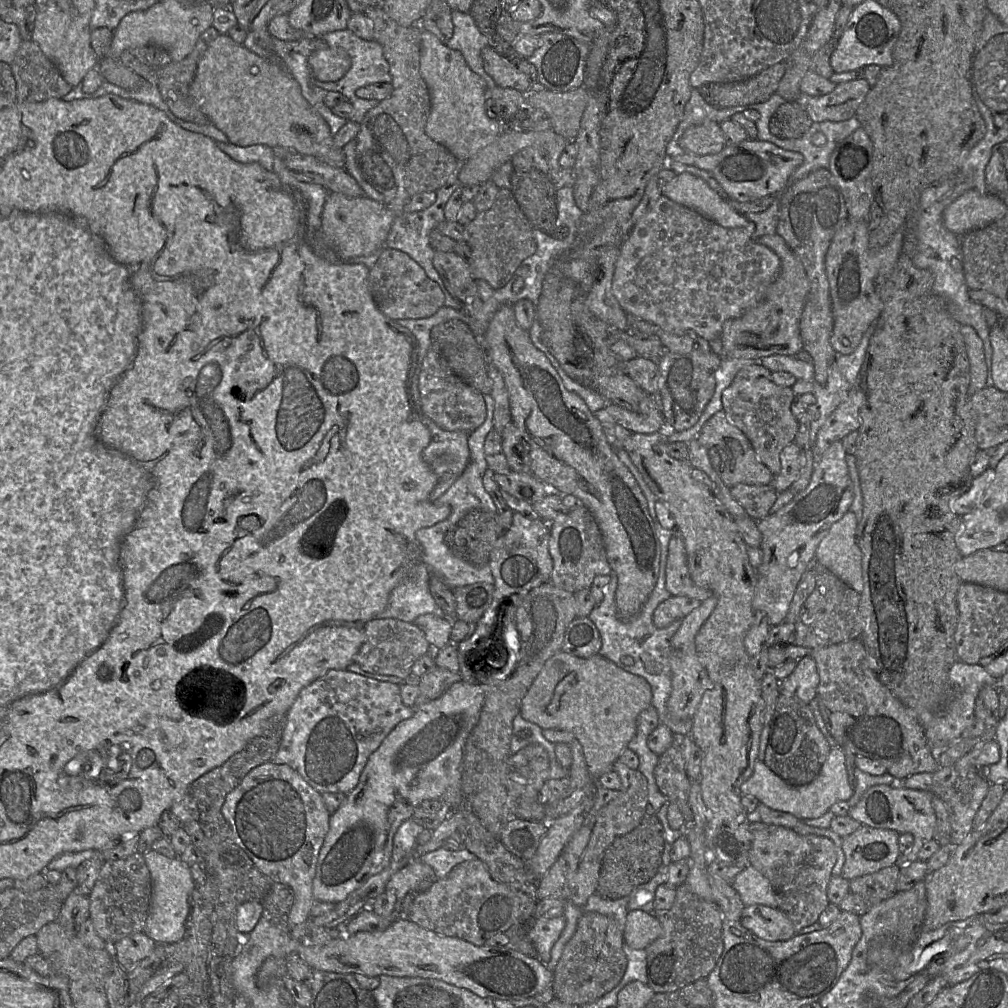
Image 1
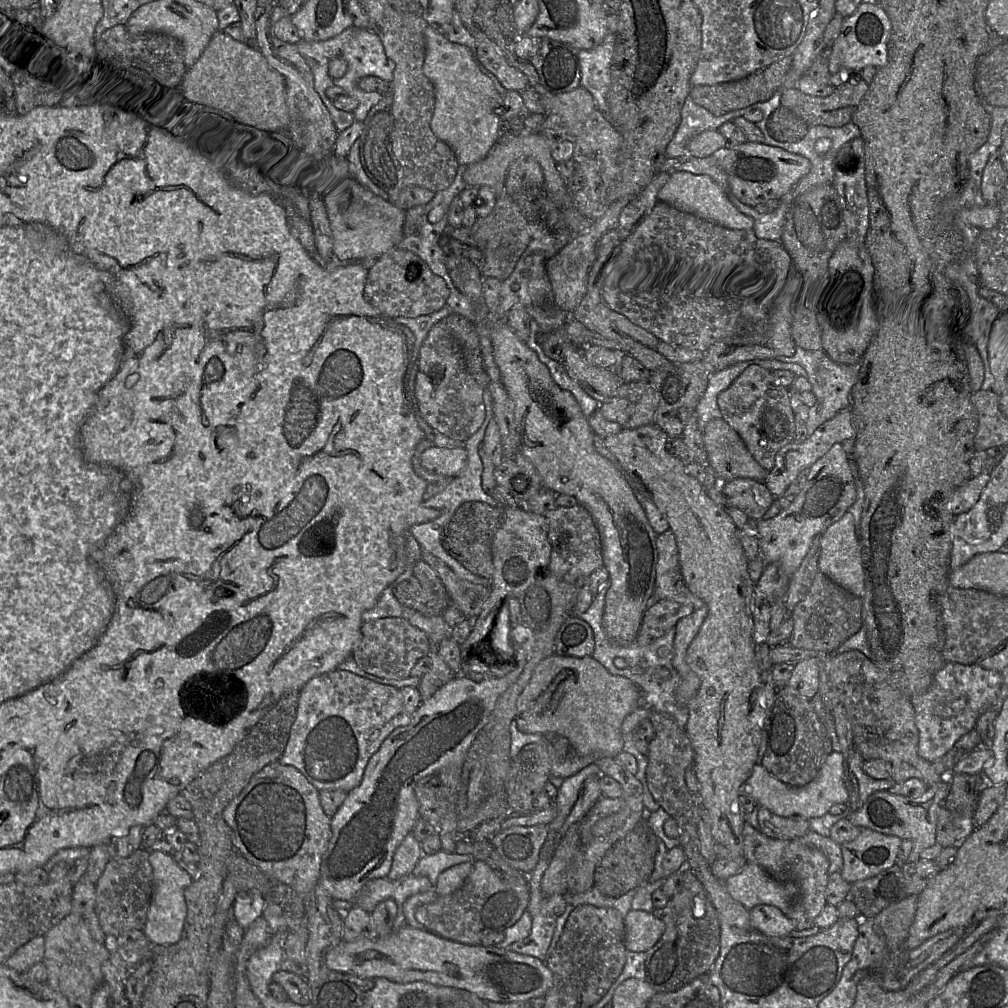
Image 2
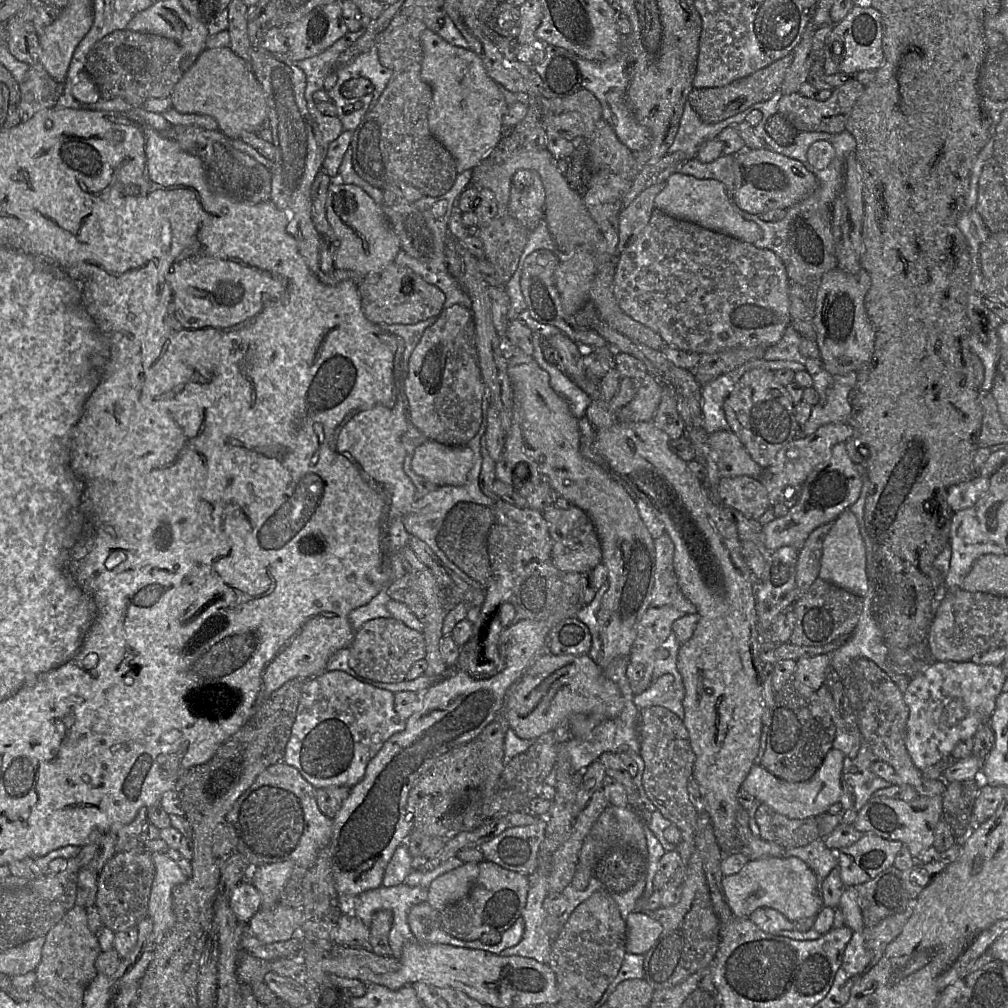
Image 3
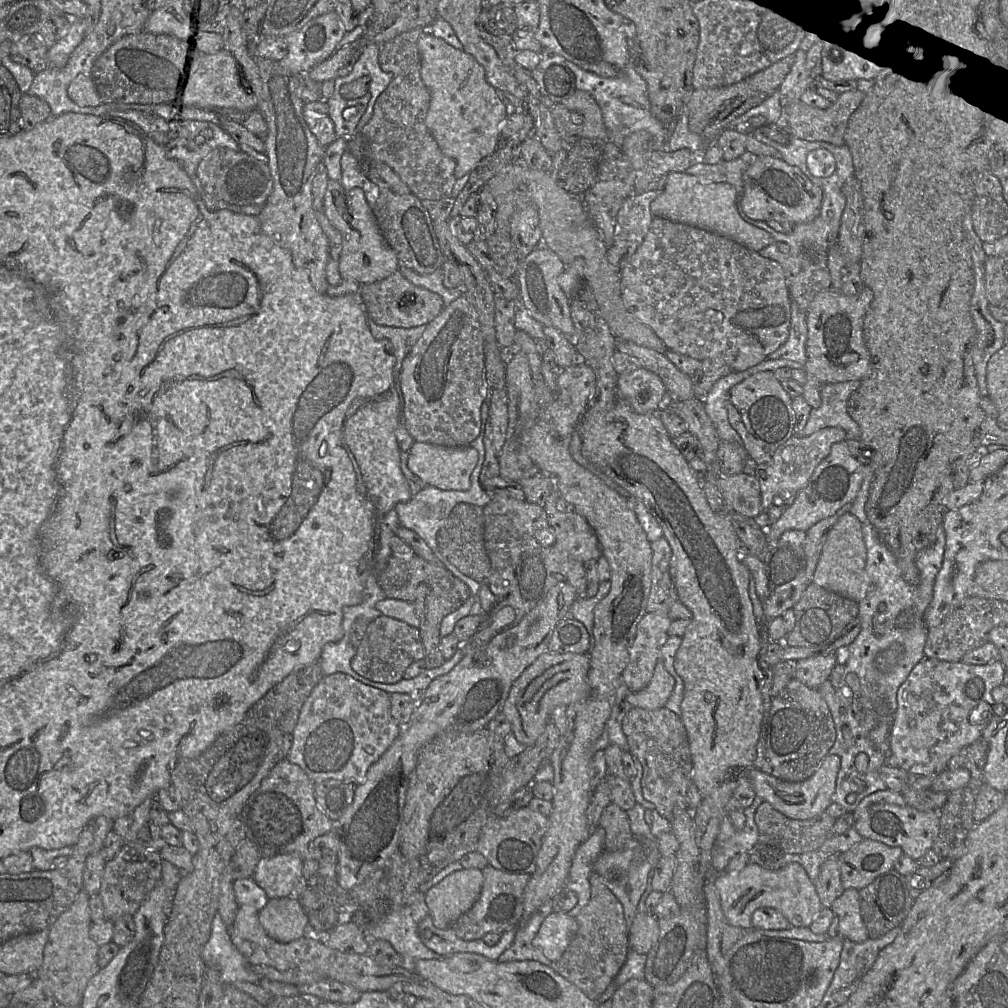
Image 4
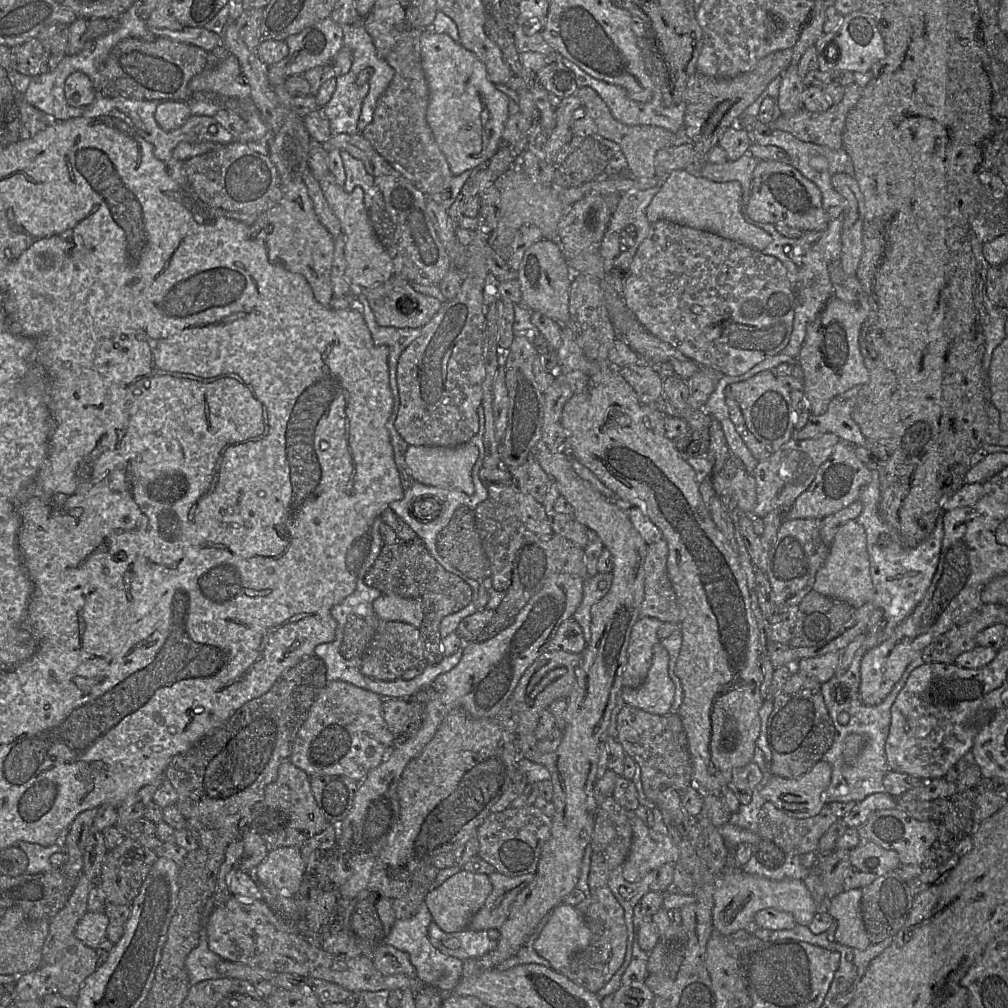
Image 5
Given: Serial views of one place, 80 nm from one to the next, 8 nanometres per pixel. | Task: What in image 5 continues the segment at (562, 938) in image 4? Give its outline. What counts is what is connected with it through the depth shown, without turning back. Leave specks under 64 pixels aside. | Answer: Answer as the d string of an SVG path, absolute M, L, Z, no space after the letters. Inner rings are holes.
M561 903L549 913L549 920L534 942L534 949L542 958L550 963L550 967L561 972L577 952L585 949L590 942L591 933L584 915L575 907Z

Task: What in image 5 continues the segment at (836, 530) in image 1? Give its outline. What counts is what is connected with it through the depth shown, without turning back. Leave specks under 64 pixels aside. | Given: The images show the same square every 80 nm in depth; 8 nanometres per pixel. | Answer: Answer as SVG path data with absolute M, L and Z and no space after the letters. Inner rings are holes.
M856 520L846 522L835 534L828 555L815 575L812 590L849 603L855 609L864 605L872 594L872 579L864 527Z

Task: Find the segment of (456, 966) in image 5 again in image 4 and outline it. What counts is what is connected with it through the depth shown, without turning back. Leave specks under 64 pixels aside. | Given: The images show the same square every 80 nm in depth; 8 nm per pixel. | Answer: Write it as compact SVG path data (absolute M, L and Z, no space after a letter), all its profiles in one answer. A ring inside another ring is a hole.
M417 891L409 898L409 904L391 904L389 911L383 917L377 921L371 921L360 928L370 940L383 939L388 941L400 955L401 967L410 972L415 972L414 967L417 960L442 957L427 948L419 937L418 925L427 915L429 915L429 909L425 902L425 893Z

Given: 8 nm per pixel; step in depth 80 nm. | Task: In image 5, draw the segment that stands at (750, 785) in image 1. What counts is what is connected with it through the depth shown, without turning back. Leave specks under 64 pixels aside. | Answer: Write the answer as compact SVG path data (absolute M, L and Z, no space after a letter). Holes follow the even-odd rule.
M820 760L798 778L771 775L762 786L761 794L790 817L810 818L820 813L826 805L821 795L830 785L831 775L831 765Z

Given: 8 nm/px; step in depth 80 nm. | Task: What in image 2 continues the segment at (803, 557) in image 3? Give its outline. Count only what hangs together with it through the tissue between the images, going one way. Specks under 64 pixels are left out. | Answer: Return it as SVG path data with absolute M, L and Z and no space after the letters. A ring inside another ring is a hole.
M820 536L814 537L810 549L798 569L790 577L785 605L790 615L794 607L806 596L812 586L813 580L819 571Z

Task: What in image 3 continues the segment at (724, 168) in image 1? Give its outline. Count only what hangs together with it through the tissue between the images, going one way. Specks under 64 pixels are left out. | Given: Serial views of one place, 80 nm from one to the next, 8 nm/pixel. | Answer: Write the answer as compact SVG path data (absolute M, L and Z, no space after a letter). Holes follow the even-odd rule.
M769 148L745 149L735 155L734 201L744 211L759 215L773 209L788 209L808 198L818 187L816 176L802 162Z

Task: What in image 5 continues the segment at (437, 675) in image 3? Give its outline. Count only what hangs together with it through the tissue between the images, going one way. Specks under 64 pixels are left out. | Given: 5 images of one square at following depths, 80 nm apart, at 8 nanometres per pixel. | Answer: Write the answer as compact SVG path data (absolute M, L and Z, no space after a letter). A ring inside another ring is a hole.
M420 538L405 541L401 545L384 544L379 556L365 575L364 583L382 593L417 598L422 601L423 620L419 630L428 664L437 664L444 658L440 636L441 620L466 607L473 597L471 587L455 574L446 571L431 556Z

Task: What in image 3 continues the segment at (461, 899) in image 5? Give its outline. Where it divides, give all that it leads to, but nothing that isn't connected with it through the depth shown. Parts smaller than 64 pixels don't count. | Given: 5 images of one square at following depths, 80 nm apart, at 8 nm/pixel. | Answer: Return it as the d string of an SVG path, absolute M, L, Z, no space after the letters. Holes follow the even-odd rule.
M467 862L438 876L428 887L427 902L437 911L465 897L479 875L476 862Z

